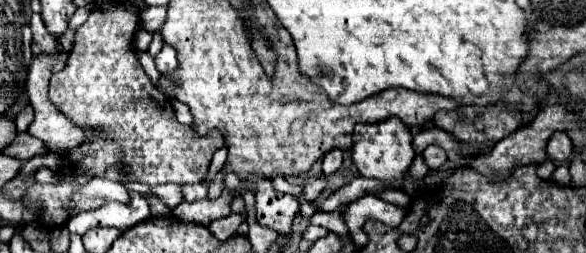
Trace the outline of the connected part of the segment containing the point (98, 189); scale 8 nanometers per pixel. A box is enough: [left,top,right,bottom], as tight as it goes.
[69,178,129,218]

